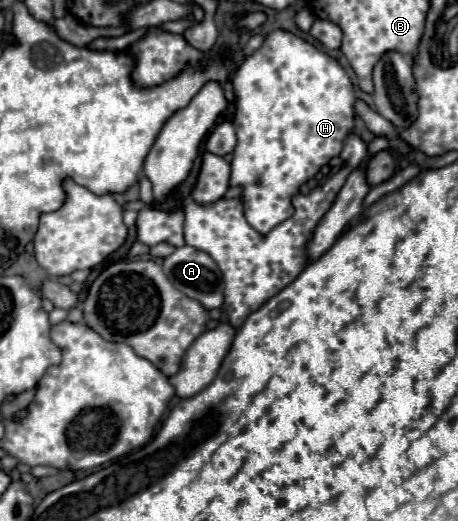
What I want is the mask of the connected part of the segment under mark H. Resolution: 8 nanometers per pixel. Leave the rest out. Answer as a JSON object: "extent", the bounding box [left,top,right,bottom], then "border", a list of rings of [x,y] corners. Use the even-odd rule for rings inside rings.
{"extent":[231,31,355,235],"border":[[[289,31],[269,33],[261,49],[241,63],[231,85],[235,89],[233,125],[237,129],[237,147],[231,161],[231,185],[243,187],[247,223],[265,235],[291,217],[291,197],[297,193],[299,185],[311,179],[323,163],[341,153],[343,141],[353,129],[355,89],[337,59]]]}

